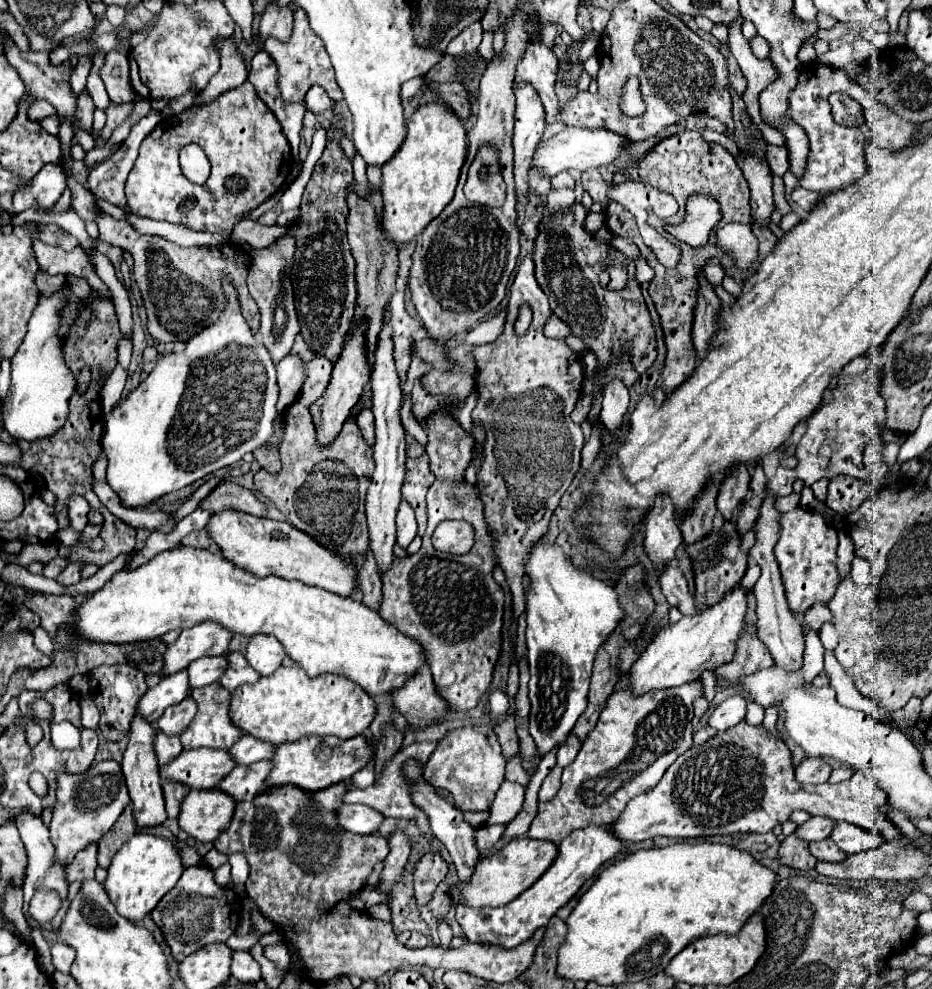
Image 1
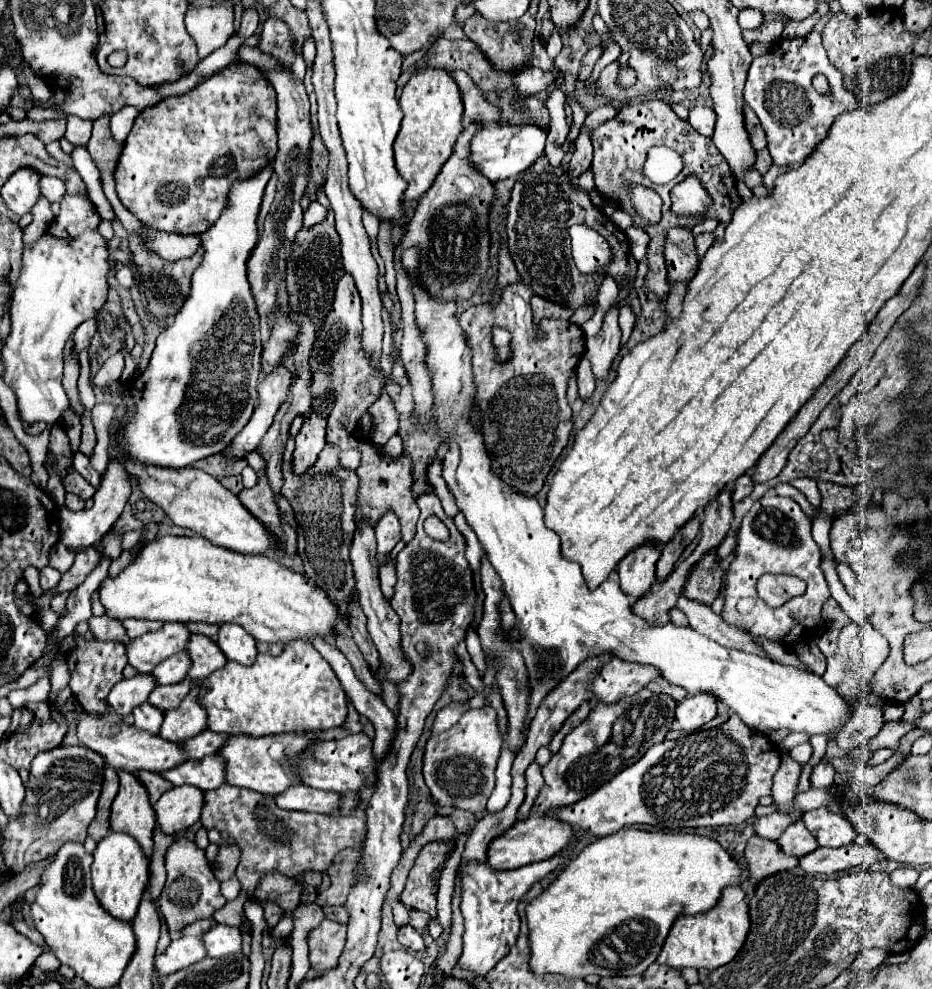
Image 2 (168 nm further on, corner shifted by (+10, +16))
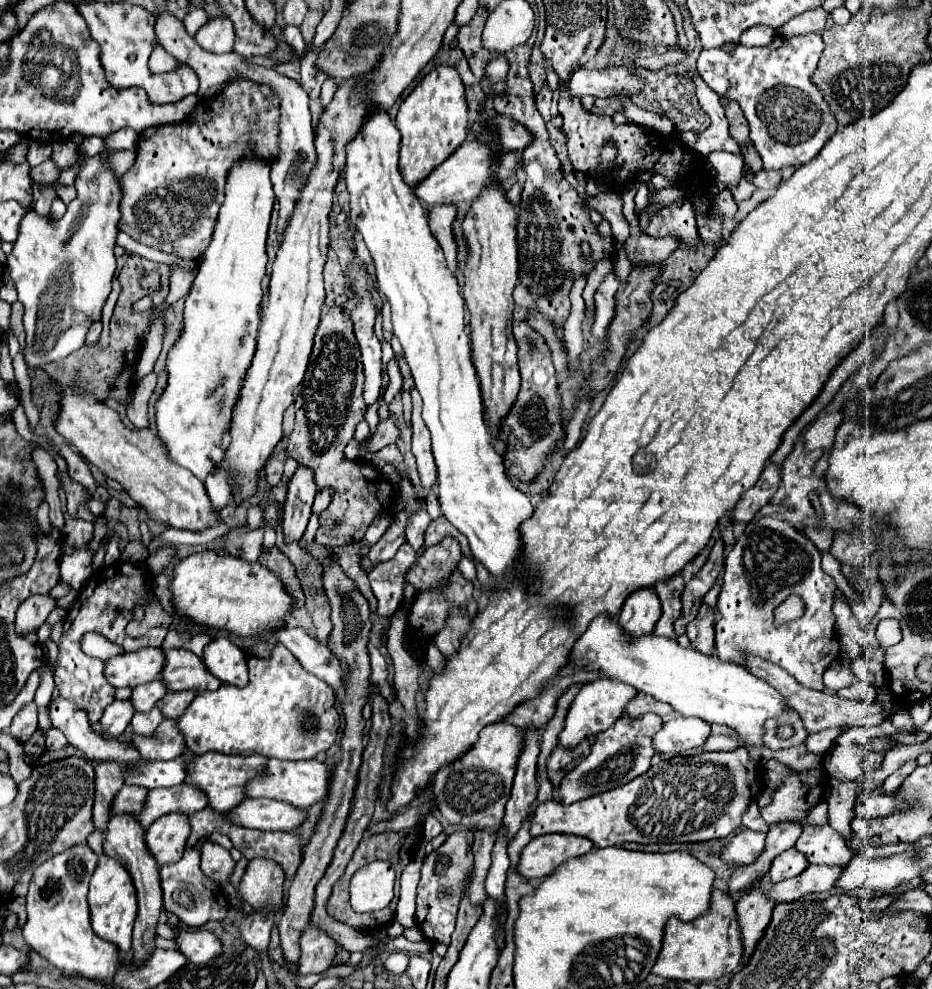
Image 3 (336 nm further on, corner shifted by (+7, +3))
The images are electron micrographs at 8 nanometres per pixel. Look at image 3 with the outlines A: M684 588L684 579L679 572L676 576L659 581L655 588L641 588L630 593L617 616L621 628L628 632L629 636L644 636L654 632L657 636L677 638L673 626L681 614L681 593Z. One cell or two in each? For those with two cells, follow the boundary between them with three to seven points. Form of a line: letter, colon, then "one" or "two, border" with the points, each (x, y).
A: two, border (655, 588), (661, 612), (653, 626), (653, 631)

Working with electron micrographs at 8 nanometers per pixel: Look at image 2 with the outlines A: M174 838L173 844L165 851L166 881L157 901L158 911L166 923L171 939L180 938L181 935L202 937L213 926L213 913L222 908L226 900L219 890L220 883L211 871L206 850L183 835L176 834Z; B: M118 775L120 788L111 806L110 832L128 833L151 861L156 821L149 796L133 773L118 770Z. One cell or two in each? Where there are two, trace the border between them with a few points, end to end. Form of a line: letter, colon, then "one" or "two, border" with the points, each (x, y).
A: two, border (211, 918), (192, 921), (181, 931), (182, 934)
B: one

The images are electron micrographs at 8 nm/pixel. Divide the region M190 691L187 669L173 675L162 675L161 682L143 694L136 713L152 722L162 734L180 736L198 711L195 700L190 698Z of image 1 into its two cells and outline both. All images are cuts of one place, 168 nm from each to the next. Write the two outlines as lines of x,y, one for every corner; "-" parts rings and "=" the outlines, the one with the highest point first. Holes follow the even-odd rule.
187,669
173,675
162,675
161,682
143,694
137,703
136,713
156,725
164,710
190,697
190,691
=
184,698
173,706
164,710
155,727
167,736
180,736
195,719
198,707
193,698

